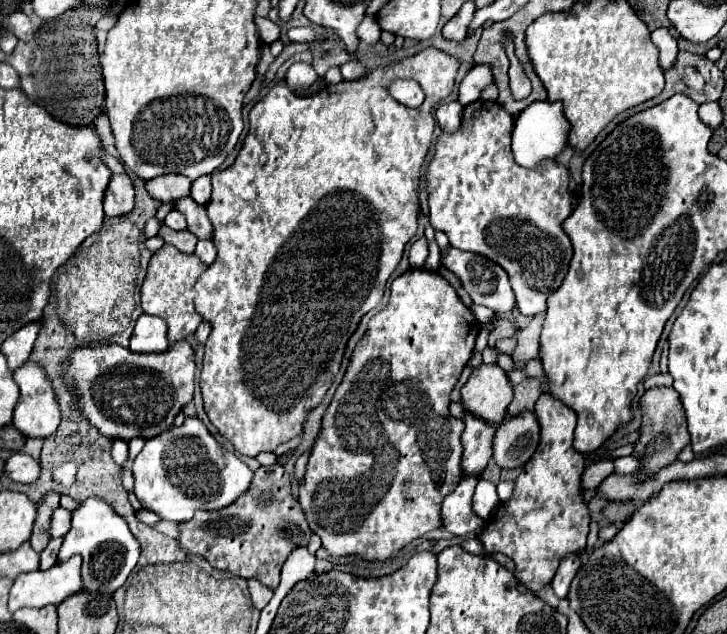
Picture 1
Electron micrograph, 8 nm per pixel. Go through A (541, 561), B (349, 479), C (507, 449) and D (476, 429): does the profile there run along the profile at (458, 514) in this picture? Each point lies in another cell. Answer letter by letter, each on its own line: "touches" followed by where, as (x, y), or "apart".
A: touches (483, 530)
B: touches (443, 500)
C: apart
D: touches (470, 475)

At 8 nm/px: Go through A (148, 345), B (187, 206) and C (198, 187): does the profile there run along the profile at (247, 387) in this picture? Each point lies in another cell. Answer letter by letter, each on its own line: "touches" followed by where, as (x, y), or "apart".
A: apart
B: touches (209, 221)
C: touches (210, 189)

